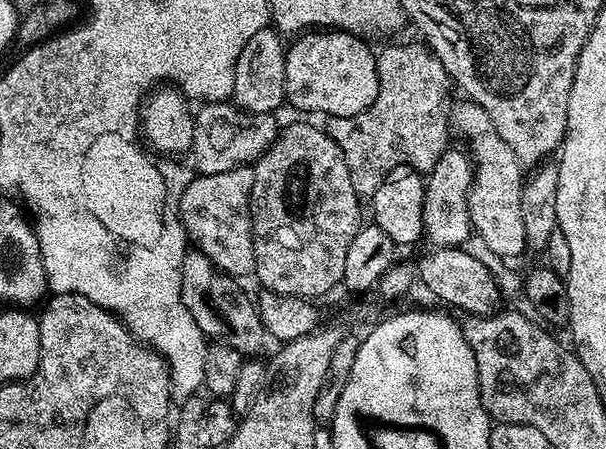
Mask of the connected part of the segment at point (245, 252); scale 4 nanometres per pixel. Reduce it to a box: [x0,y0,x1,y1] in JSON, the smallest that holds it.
[179,164,255,276]

